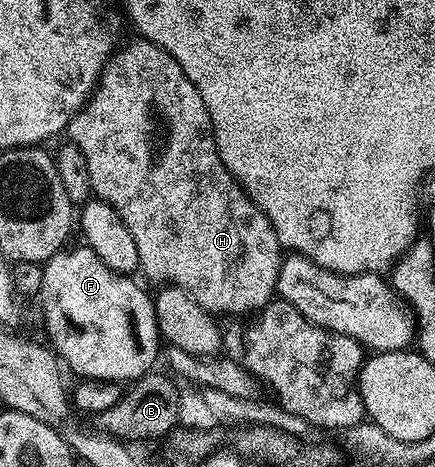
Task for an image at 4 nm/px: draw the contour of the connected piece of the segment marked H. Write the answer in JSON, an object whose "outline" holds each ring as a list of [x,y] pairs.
{"outline":[[[144,39],[129,41],[125,46],[118,48],[105,64],[105,69],[97,81],[97,88],[85,107],[73,116],[69,123],[67,137],[77,144],[81,157],[85,160],[85,173],[89,176],[89,185],[93,188],[92,196],[99,201],[107,202],[115,211],[119,211],[119,217],[123,223],[127,223],[127,231],[131,231],[131,239],[135,239],[135,248],[139,251],[141,260],[140,272],[146,273],[157,283],[178,285],[180,289],[186,289],[208,313],[222,315],[221,313],[250,313],[256,314],[265,308],[270,301],[274,300],[277,292],[277,280],[283,260],[283,250],[279,239],[275,235],[275,227],[263,215],[263,211],[256,203],[245,194],[245,188],[237,182],[237,179],[227,171],[223,159],[219,159],[219,151],[213,134],[211,115],[199,95],[199,91],[183,75],[183,67],[175,63],[175,59],[163,47]]]}

